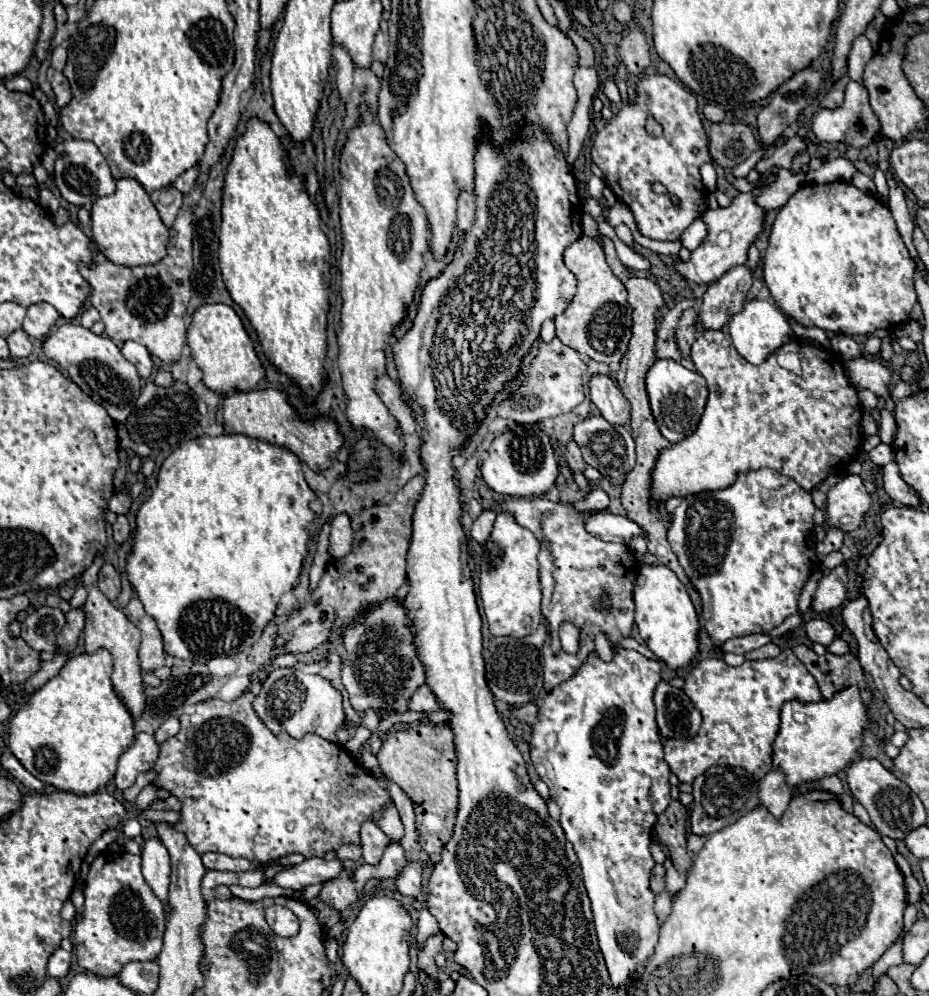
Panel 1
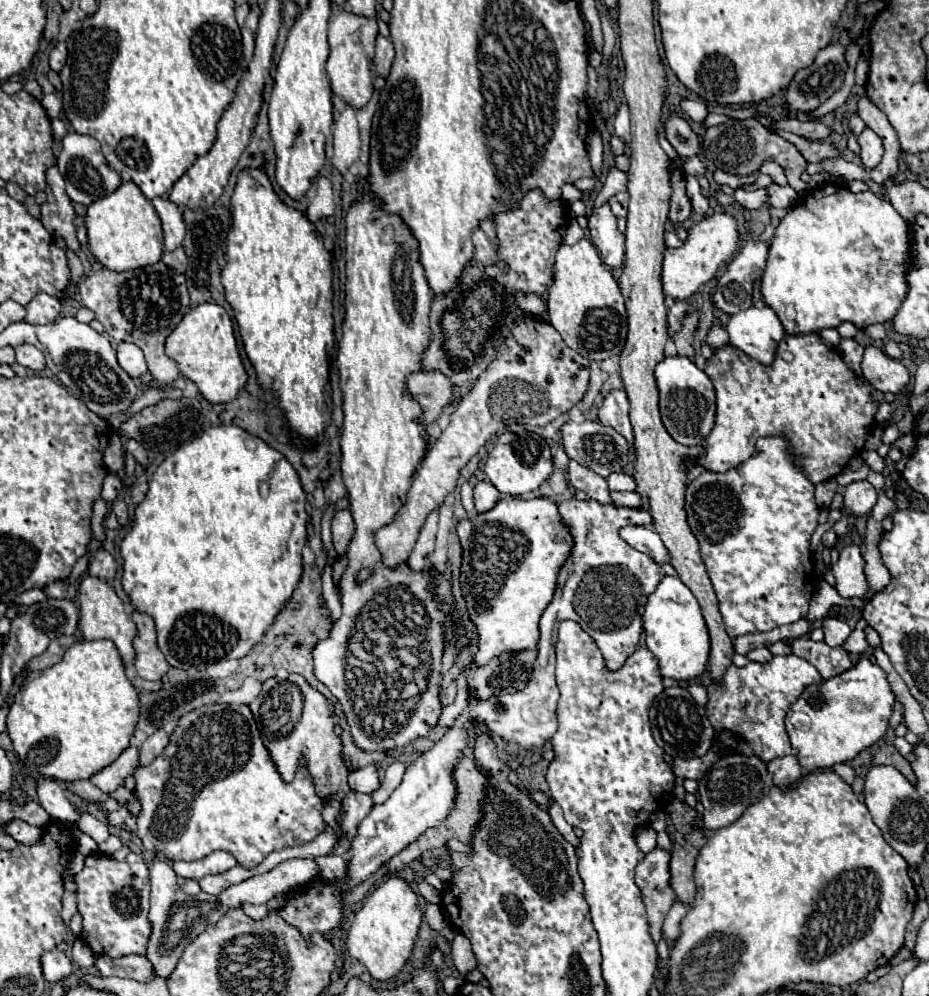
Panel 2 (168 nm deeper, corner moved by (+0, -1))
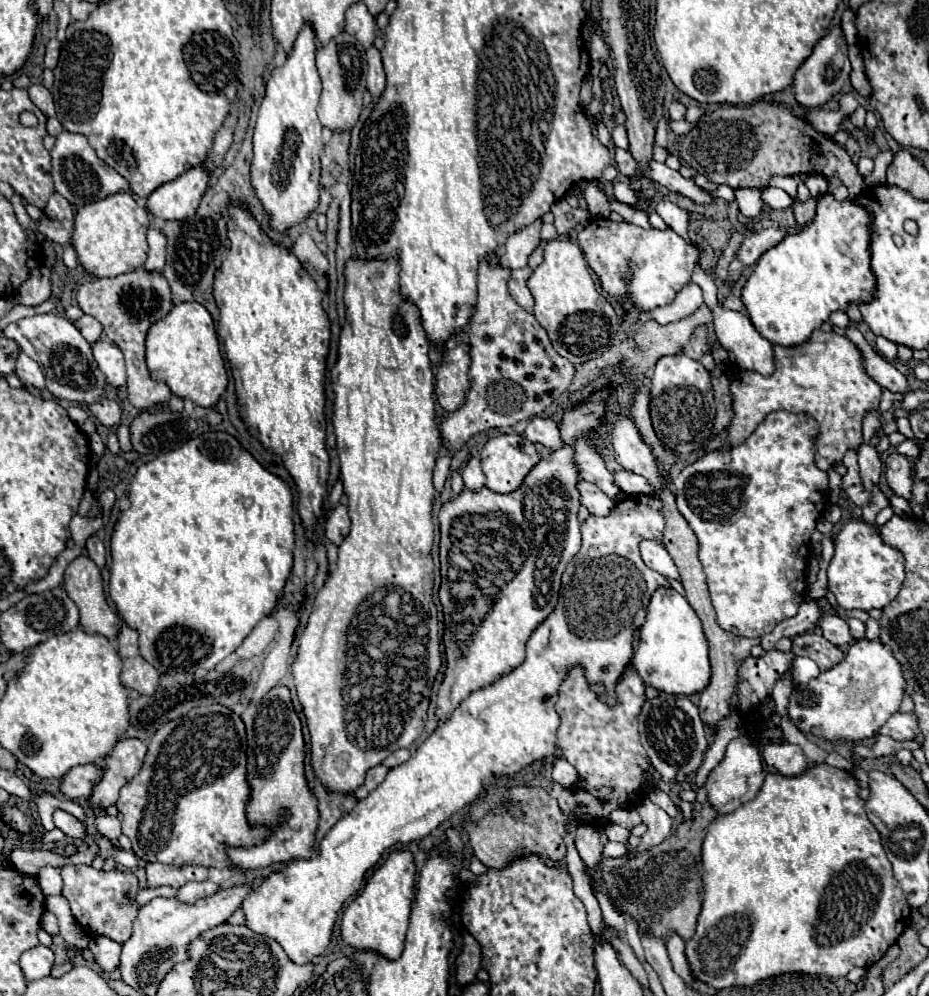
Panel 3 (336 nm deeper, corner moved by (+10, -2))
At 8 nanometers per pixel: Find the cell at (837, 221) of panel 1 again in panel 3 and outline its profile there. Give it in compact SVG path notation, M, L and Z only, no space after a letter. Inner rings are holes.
M826 194L818 198L816 216L800 234L788 234L784 242L760 256L742 288L742 302L762 338L778 346L798 346L806 342L834 310L846 310L848 302L868 302L868 298L872 298L872 286L876 284L872 282L872 270L868 270L868 214L864 214L854 200L838 202Z

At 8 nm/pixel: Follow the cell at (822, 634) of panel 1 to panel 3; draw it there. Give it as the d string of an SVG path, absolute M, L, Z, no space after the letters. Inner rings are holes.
M838 614L824 616L822 622L820 622L820 628L822 628L822 636L828 638L836 646L844 648L844 646L850 646L854 642L846 620L842 616L838 616Z

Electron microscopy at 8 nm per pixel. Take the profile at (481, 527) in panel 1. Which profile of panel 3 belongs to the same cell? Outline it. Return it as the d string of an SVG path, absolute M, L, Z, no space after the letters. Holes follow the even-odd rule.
M472 456L472 458L464 464L462 478L464 478L464 484L466 484L468 490L480 490L480 488L484 488L486 476L484 476L484 472L482 472L480 458L478 458L478 456Z

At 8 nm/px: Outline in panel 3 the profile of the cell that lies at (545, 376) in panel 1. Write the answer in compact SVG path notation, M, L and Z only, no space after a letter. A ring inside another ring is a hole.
M482 262L478 268L478 304L470 320L472 390L460 410L440 424L440 436L450 450L458 450L472 434L488 428L508 428L542 414L574 378L574 364L560 358L548 342L546 330L508 294L510 270Z

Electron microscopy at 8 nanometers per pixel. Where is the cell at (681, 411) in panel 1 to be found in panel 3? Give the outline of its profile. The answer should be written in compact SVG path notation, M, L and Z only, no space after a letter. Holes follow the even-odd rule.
M686 354L662 356L654 368L650 394L652 426L668 450L674 454L692 454L708 444L716 416L716 402L710 372L698 360L692 360Z

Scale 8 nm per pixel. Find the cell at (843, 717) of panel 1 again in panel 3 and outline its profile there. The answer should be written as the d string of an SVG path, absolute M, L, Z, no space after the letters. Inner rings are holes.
M862 638L850 646L840 664L820 672L820 676L812 678L808 684L798 686L790 696L788 712L798 730L810 728L812 734L820 734L826 740L858 742L876 734L880 726L898 712L904 684L906 680L892 648L882 644L880 638Z

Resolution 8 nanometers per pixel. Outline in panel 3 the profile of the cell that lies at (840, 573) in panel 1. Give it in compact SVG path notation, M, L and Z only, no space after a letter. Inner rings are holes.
M850 518L834 538L834 556L828 564L828 590L844 610L872 610L890 604L904 582L904 556L886 544L876 524Z

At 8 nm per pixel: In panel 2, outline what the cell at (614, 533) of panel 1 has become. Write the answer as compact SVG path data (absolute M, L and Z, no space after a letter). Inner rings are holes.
M626 525L620 529L620 537L632 545L634 549L650 555L654 561L658 563L668 563L668 551L660 539L660 535L650 529L650 527L640 527L640 525Z

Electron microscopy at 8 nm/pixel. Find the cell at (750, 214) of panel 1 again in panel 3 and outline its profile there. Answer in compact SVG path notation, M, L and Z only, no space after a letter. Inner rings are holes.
M594 218L578 234L578 244L586 256L588 266L600 280L602 290L618 300L630 300L638 310L654 310L670 304L676 294L690 284L692 270L700 258L694 244L686 244L674 230L640 228L628 222L612 222L608 218Z

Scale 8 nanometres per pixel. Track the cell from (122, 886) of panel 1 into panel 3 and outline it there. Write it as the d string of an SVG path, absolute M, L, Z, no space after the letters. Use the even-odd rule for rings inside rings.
M66 864L60 868L64 880L64 896L70 900L70 908L78 924L92 934L108 934L108 938L116 938L116 942L126 942L132 936L132 922L138 914L136 892L138 880L128 870L94 870L86 864Z

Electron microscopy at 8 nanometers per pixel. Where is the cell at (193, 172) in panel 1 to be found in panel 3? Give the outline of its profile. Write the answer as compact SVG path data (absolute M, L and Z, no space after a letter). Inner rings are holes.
M194 166L180 178L158 186L146 200L146 208L154 218L184 220L196 214L202 194L208 188L208 172Z

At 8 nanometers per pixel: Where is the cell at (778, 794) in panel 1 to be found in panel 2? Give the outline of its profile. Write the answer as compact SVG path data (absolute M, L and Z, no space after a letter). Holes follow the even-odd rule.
M786 755L786 757L776 757L774 761L768 763L768 773L772 775L772 781L776 787L780 787L782 791L786 791L792 783L796 783L802 777L802 767L798 765L794 755Z

